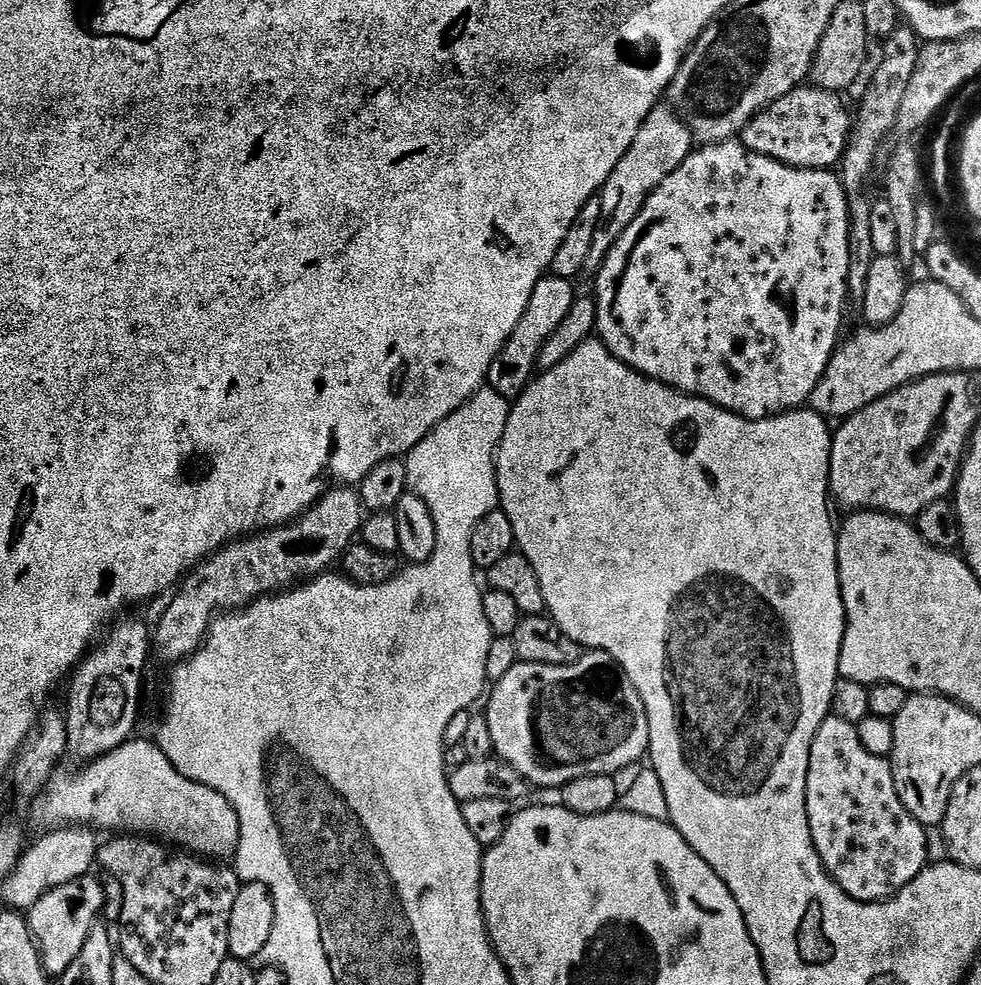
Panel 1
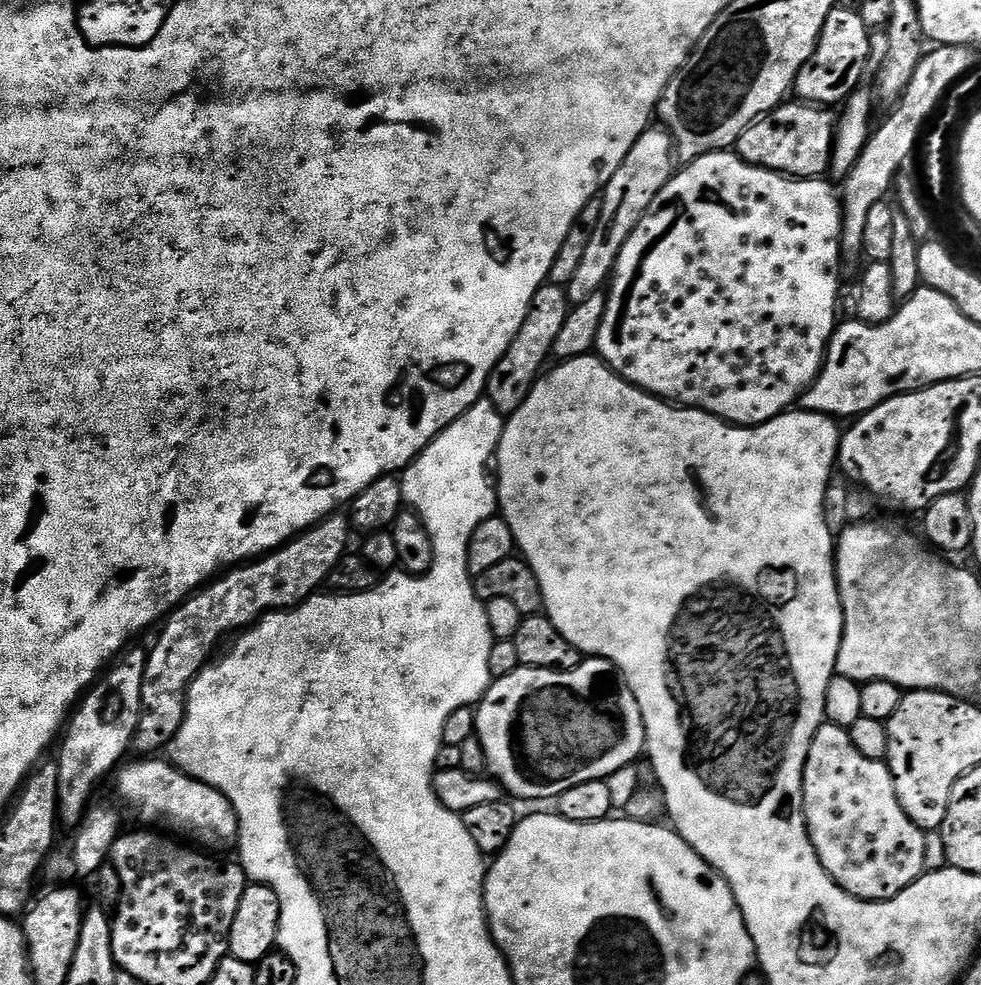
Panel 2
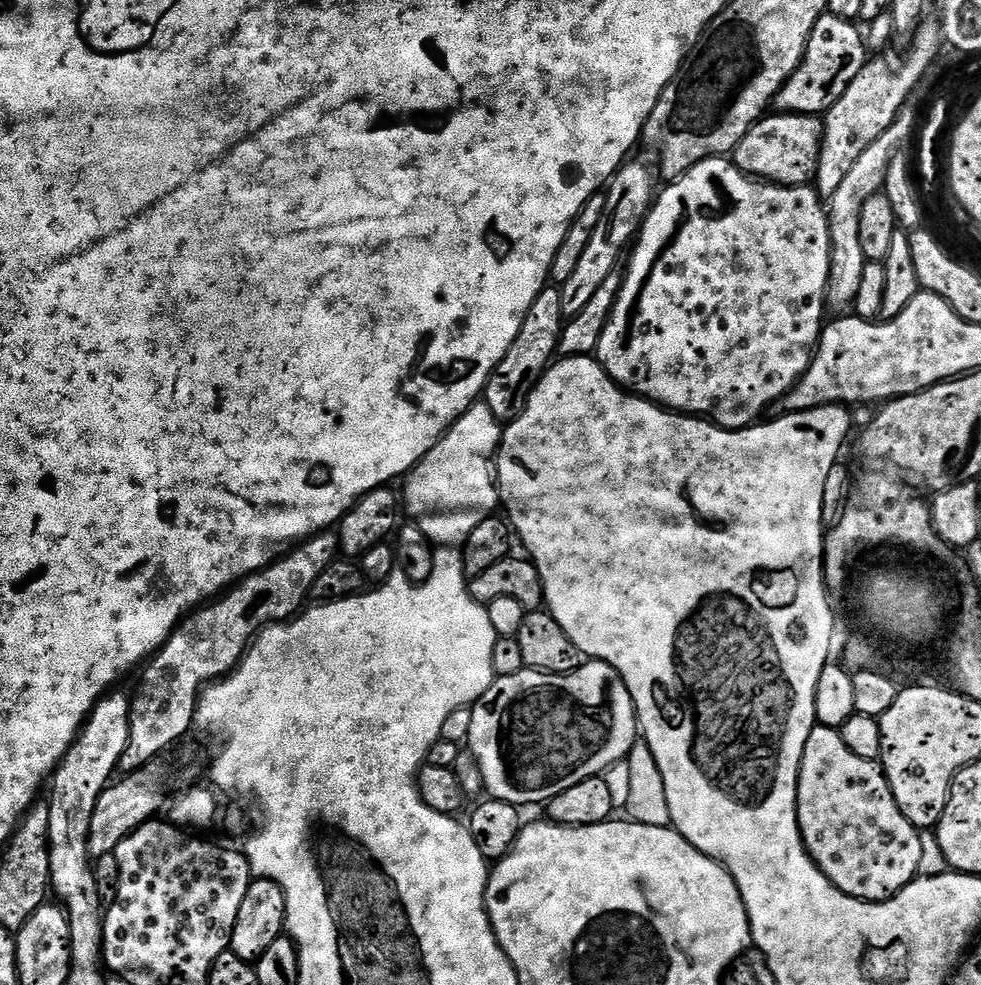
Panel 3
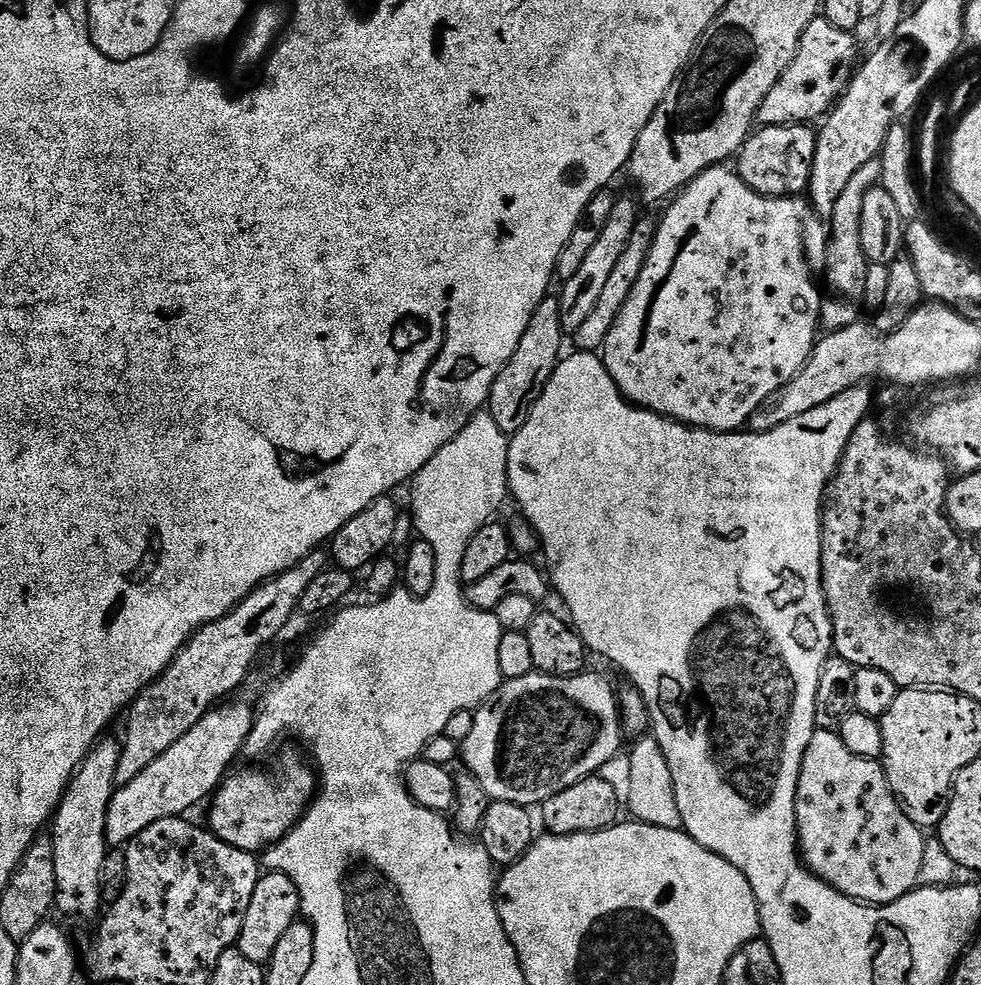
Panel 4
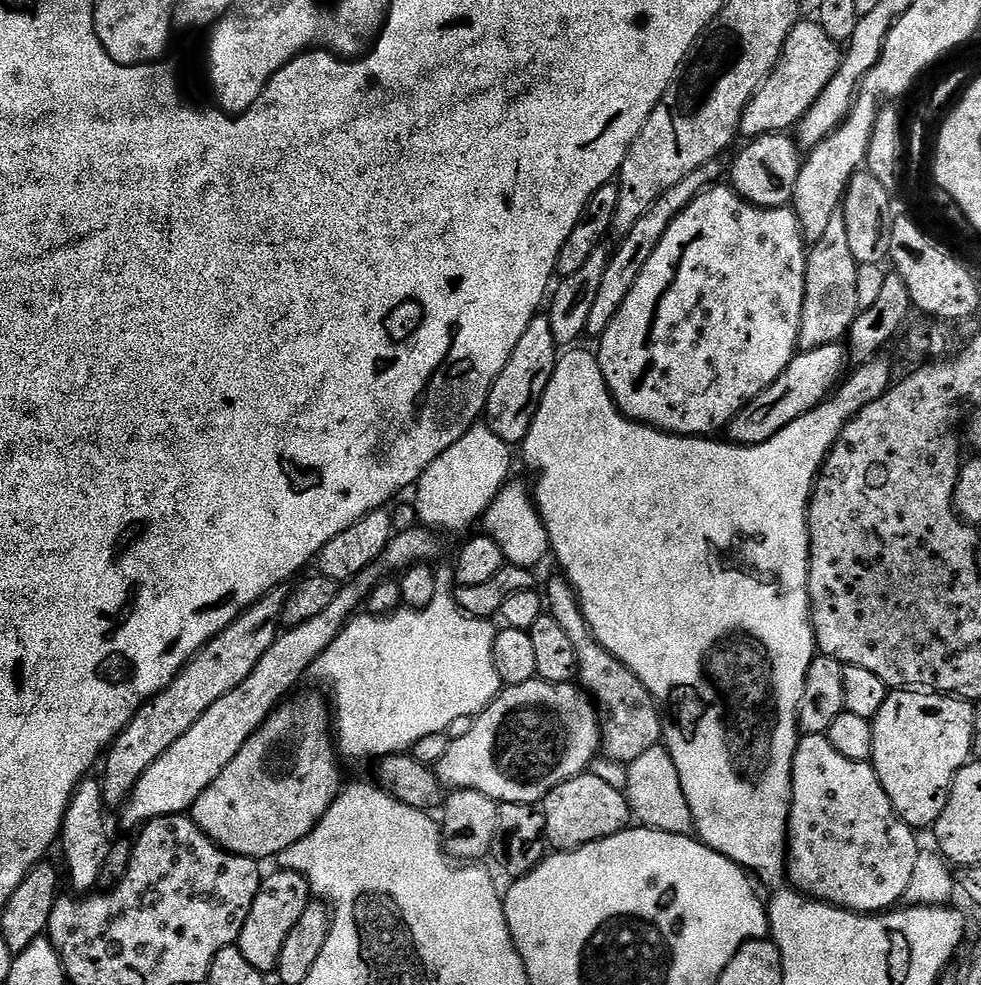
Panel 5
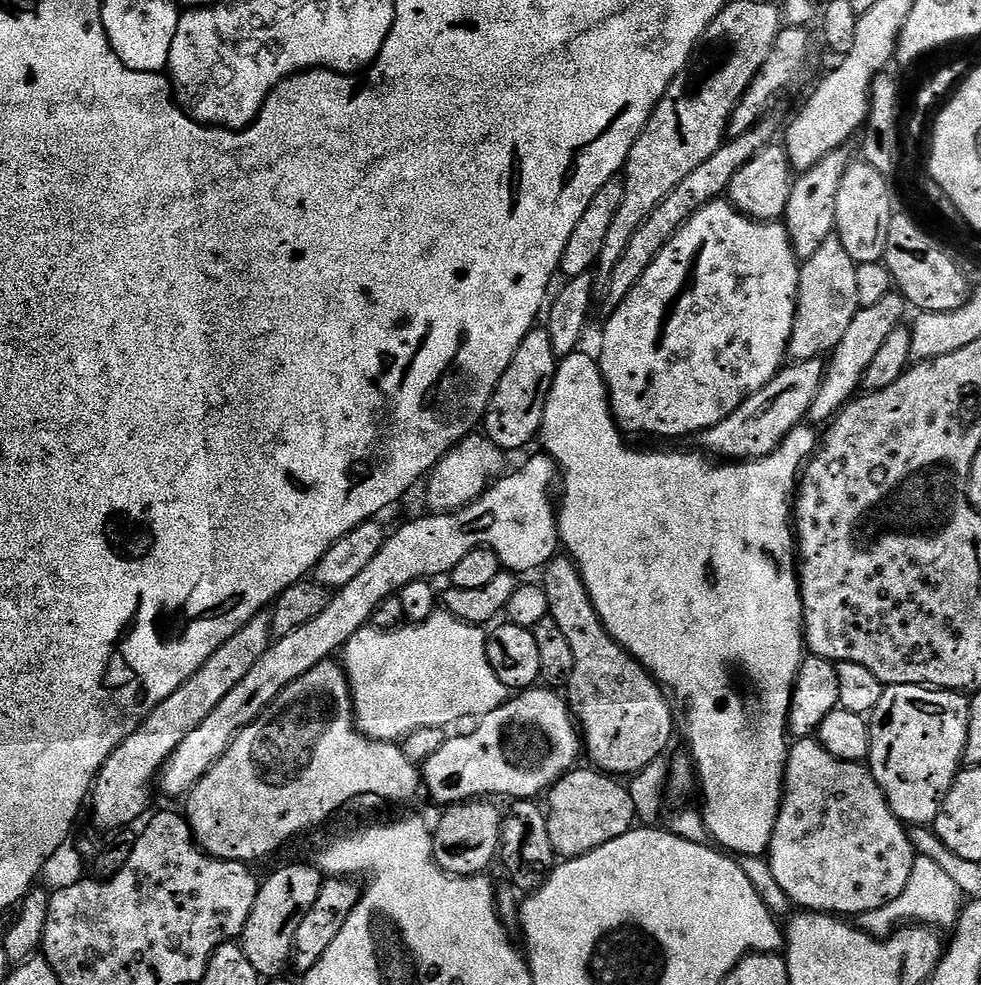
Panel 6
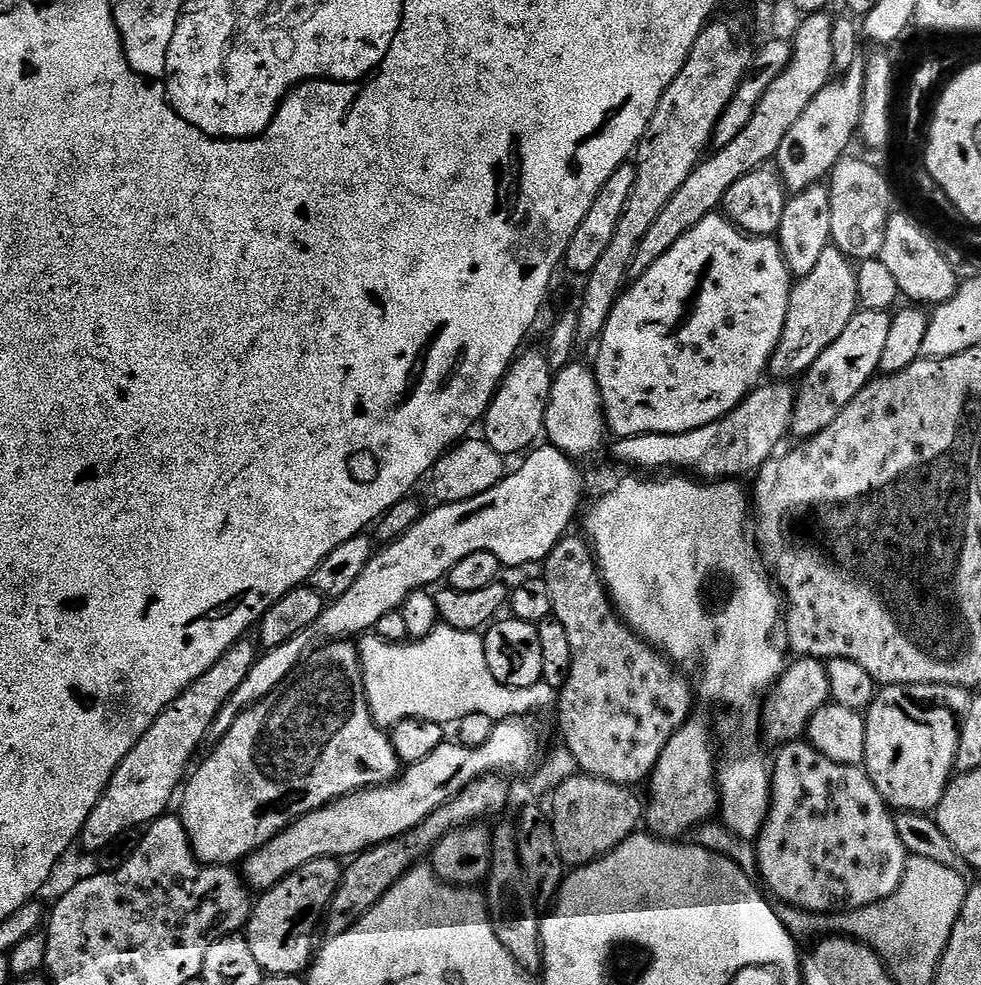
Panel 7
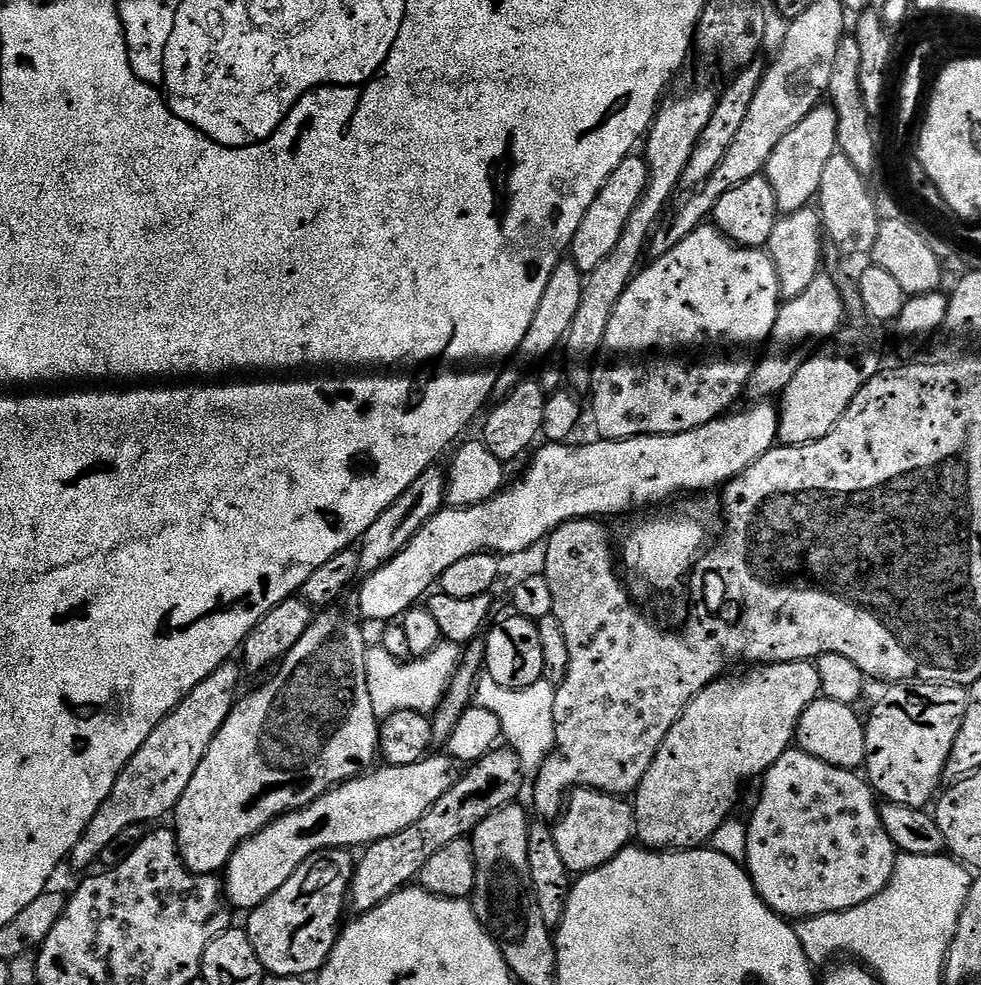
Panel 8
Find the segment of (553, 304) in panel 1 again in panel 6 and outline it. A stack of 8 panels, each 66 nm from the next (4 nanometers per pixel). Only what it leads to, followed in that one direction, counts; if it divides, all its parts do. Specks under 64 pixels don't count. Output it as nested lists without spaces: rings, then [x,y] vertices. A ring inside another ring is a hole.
[[[533,327],[526,338],[522,338],[514,358],[510,358],[510,366],[506,366],[506,374],[502,374],[490,398],[482,421],[483,435],[508,454],[526,447],[535,436],[537,439],[544,426],[546,398],[554,382],[558,357],[552,345],[551,331],[540,327]]]

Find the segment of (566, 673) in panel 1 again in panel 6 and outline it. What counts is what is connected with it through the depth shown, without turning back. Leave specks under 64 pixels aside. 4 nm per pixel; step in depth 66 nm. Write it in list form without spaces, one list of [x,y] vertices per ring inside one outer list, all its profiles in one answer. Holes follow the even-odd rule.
[[[533,686],[523,689],[519,694],[513,695],[513,698],[505,699],[502,706],[498,706],[493,712],[487,712],[480,721],[478,730],[474,734],[460,737],[453,735],[451,738],[445,739],[442,750],[438,750],[438,754],[432,754],[427,762],[422,765],[422,784],[432,795],[432,800],[439,806],[451,806],[454,804],[462,804],[477,798],[496,798],[492,796],[508,796],[512,800],[531,800],[539,797],[541,794],[547,793],[556,781],[561,780],[567,772],[571,772],[577,767],[579,756],[582,756],[582,733],[578,727],[577,721],[574,719],[572,710],[568,706],[567,699],[559,691],[553,690],[547,686]]]

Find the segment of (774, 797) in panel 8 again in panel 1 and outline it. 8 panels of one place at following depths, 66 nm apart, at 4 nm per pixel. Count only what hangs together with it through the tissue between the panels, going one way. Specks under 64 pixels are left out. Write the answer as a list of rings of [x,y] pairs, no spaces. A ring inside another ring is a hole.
[[[829,714],[822,726],[818,726],[818,734],[814,734],[814,742],[810,746],[806,814],[812,841],[828,875],[842,891],[864,904],[891,900],[906,885],[914,882],[929,863],[925,825],[917,822],[910,810],[902,806],[891,763],[883,756],[870,754],[870,750],[862,746],[862,738],[858,738],[856,725],[835,714]]]

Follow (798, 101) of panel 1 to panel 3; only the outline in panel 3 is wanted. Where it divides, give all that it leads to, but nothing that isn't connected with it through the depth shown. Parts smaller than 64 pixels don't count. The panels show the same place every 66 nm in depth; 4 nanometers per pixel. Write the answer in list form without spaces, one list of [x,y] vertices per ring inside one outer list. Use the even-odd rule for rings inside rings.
[[[768,114],[738,142],[730,159],[738,170],[761,182],[781,184],[783,188],[803,188],[816,179],[818,158],[822,150],[824,121],[820,116]]]

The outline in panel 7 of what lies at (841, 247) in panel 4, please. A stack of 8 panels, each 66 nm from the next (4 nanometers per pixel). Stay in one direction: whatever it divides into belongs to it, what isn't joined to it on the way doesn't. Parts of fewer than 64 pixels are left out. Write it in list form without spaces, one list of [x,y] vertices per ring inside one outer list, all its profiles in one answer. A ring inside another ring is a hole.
[[[834,246],[822,250],[822,258],[818,258],[814,270],[793,283],[786,326],[782,326],[782,338],[772,355],[771,375],[776,375],[773,377],[780,382],[795,381],[795,376],[796,379],[803,377],[810,366],[818,362],[818,354],[842,338],[842,330],[850,326],[850,318],[854,318],[859,302],[853,261]]]

